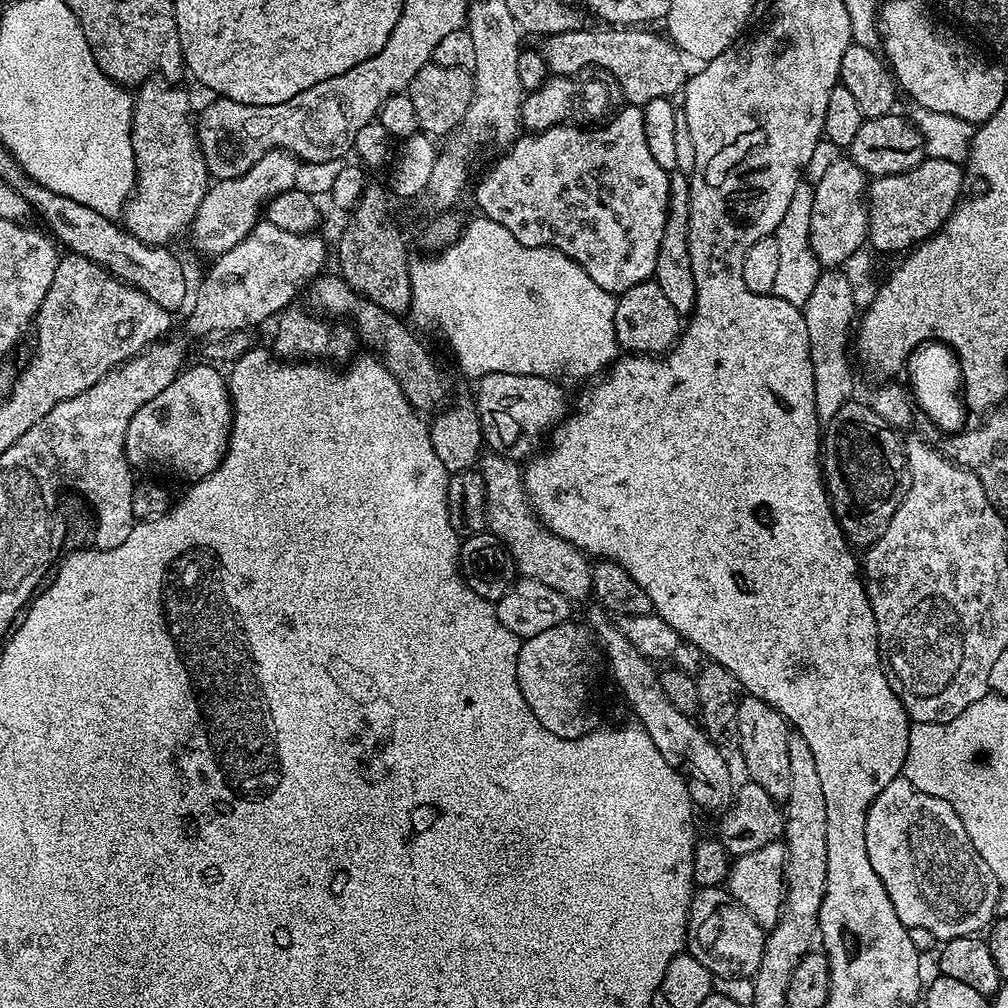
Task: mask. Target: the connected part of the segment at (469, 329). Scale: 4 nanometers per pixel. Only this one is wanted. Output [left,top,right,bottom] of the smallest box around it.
[410,214,618,378]

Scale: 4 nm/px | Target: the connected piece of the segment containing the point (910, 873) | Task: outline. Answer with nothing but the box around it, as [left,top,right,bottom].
[866,778,1002,942]

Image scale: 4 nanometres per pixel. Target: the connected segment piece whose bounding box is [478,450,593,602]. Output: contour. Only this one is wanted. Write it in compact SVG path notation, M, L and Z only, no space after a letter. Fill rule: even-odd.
M485 451L478 461L480 477L484 479L486 490L487 531L497 536L508 548L512 561L516 563L517 573L525 580L537 580L558 590L567 600L579 602L593 595L592 567L589 557L568 540L558 538L548 525L541 524L536 511L528 502L524 490L524 474L521 465L507 455Z

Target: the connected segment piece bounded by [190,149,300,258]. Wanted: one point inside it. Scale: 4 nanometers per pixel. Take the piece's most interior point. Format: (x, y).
(231, 208)

